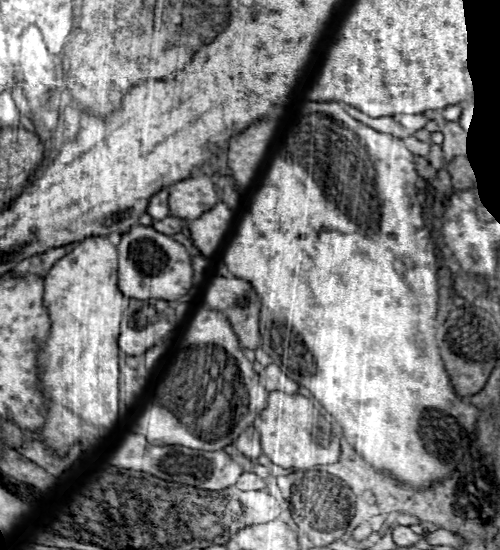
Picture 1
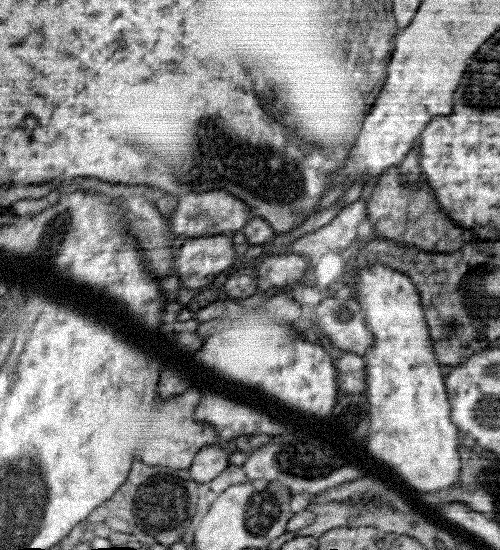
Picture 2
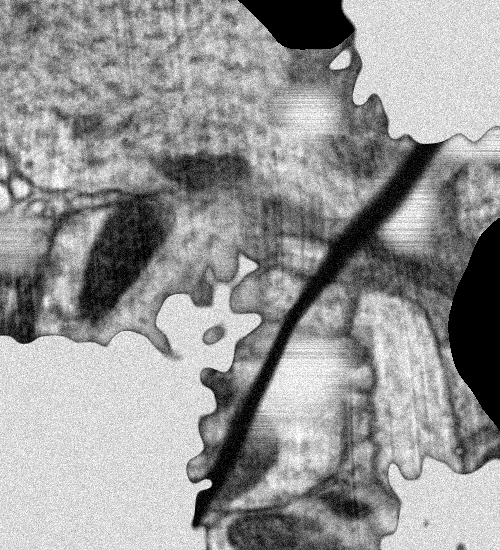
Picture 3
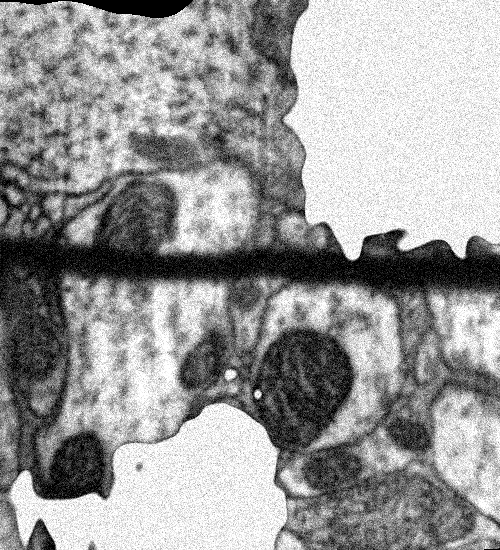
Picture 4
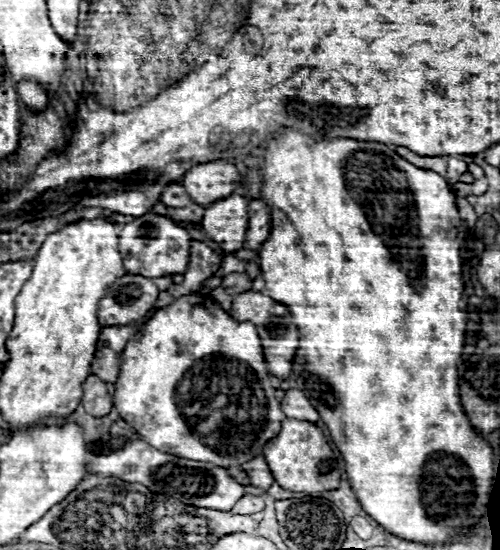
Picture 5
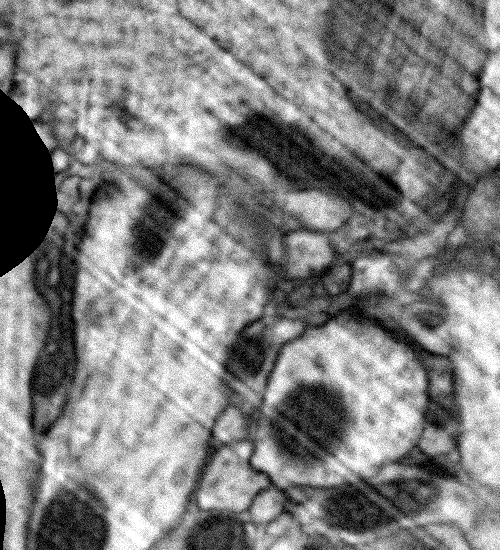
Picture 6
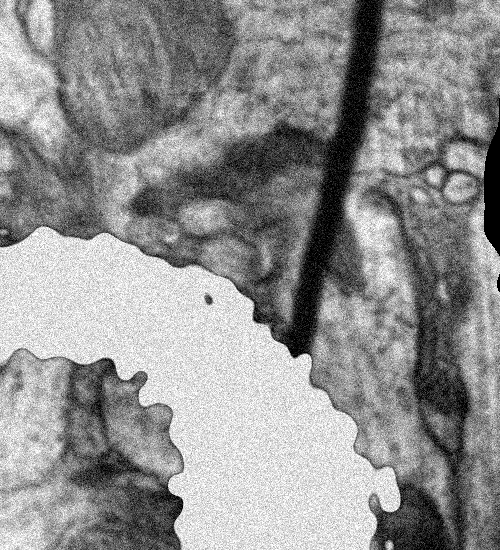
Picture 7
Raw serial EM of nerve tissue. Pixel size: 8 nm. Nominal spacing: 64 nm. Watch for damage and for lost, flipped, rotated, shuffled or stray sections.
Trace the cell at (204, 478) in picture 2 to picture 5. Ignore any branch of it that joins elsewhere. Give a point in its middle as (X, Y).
(260, 474)

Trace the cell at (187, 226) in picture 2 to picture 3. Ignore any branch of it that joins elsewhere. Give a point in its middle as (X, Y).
(309, 258)

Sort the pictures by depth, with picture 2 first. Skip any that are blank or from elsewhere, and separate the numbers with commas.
2, 6, 7, 3, 5, 4, 1

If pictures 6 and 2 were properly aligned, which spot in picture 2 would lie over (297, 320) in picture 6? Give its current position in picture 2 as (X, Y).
(199, 331)

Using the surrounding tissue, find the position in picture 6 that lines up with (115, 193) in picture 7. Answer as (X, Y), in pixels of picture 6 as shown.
(424, 188)

